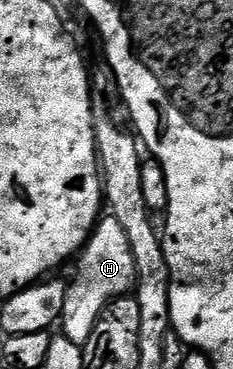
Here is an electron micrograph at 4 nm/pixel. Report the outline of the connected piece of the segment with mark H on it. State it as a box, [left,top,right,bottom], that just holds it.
[59,214,137,346]

